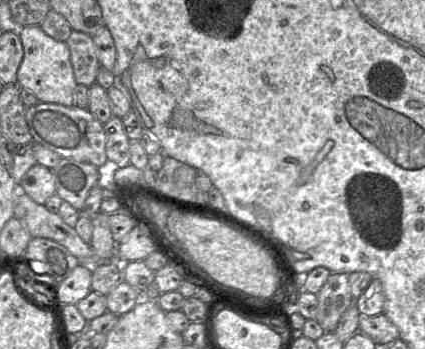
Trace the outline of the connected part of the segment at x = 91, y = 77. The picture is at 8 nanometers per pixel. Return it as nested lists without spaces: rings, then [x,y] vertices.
[[[72,30],[66,44],[70,50],[71,63],[77,84],[90,87],[96,82],[100,67],[92,36]]]

